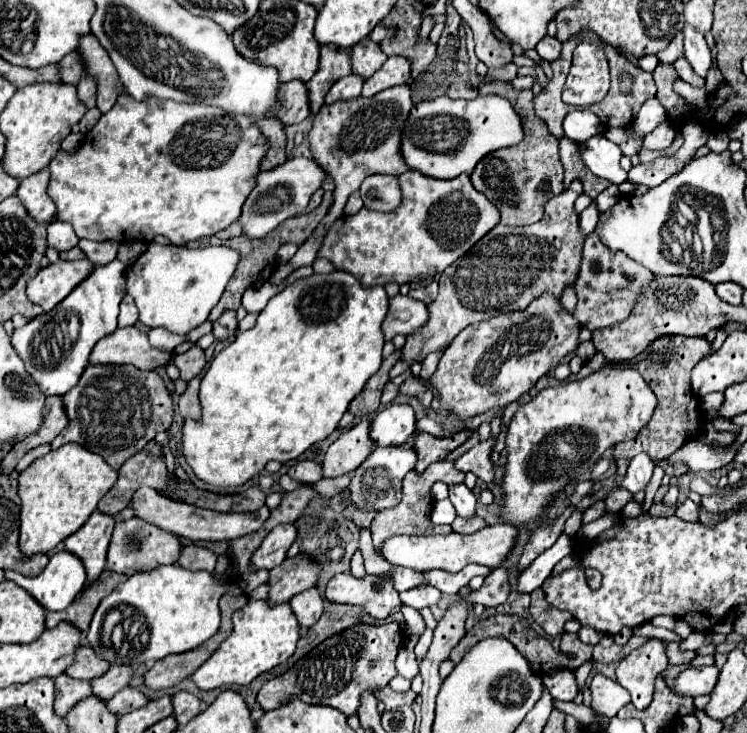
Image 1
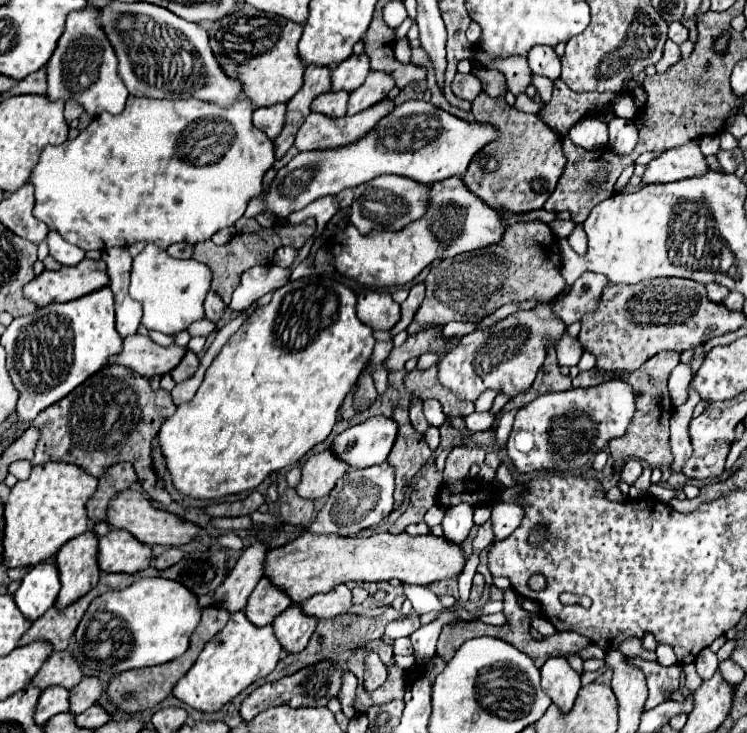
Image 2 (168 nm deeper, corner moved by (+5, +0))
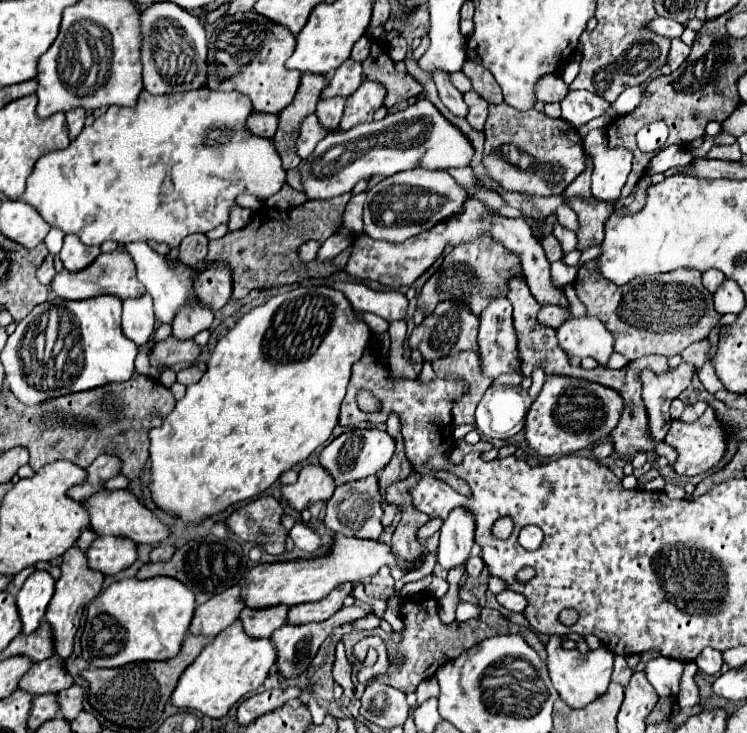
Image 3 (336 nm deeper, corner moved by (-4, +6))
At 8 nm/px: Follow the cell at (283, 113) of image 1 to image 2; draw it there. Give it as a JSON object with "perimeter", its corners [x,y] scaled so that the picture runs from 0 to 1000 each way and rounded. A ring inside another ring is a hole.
{"perimeter":[[[369,141],[364,146],[343,149],[337,165],[348,179],[353,179],[367,192],[383,168],[383,141]]]}

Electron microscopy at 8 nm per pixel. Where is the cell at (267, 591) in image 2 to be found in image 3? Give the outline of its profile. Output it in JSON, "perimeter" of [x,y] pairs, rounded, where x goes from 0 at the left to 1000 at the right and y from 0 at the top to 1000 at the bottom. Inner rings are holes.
{"perimeter":[[[371,825],[360,831],[325,831],[320,836],[320,847],[325,850],[325,858],[336,872],[363,869],[363,864],[382,850],[384,831],[387,828],[382,825]]]}

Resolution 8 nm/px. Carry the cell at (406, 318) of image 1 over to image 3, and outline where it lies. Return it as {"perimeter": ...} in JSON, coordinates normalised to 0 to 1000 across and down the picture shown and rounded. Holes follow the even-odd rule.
{"perimeter":[[[446,383],[438,389],[459,397],[465,411],[470,411],[470,419],[478,427],[494,424],[513,432],[521,441],[542,435],[545,405],[534,397],[499,397],[486,386],[470,386],[470,383]]]}

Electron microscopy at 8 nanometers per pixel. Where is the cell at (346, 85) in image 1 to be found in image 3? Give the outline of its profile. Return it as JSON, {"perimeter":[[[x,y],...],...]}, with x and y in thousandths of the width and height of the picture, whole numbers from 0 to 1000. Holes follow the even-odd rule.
{"perimeter":[[[459,132],[435,135],[435,138],[427,138],[422,157],[424,157],[424,162],[430,165],[430,171],[438,179],[448,179],[454,173],[454,165],[456,165],[459,146],[462,146],[462,135]]]}

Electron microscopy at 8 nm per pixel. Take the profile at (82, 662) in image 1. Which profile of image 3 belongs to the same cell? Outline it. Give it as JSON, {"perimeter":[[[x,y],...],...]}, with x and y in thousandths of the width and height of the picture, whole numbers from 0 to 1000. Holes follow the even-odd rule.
{"perimeter":[[[74,894],[41,907],[41,913],[25,929],[25,940],[41,948],[79,945],[95,935],[98,935],[98,924],[90,918],[87,902]]]}

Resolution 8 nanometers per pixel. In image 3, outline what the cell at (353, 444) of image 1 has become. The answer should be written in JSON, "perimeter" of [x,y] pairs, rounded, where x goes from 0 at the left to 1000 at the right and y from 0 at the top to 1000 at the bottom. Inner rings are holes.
{"perimeter":[[[411,634],[403,640],[398,659],[376,664],[376,683],[382,683],[392,697],[403,700],[424,683],[438,683],[446,670],[446,651],[427,634]]]}

